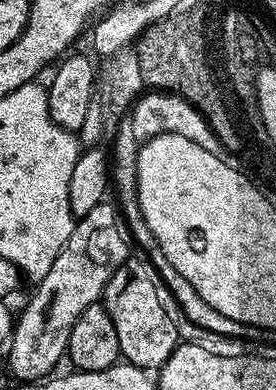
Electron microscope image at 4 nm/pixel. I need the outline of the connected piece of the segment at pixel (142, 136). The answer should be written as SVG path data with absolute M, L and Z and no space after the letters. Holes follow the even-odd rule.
M147 90L138 96L138 100L130 107L128 114L121 120L118 132L114 135L114 155L112 151L112 166L110 178L112 191L118 194L116 203L119 208L133 204L136 199L136 183L132 178L132 168L141 144L148 142L160 133L180 133L180 137L188 137L188 141L196 141L200 149L218 153L223 150L222 142L214 130L206 124L206 119L187 99L172 95L168 91ZM123 122L123 123L122 123Z

